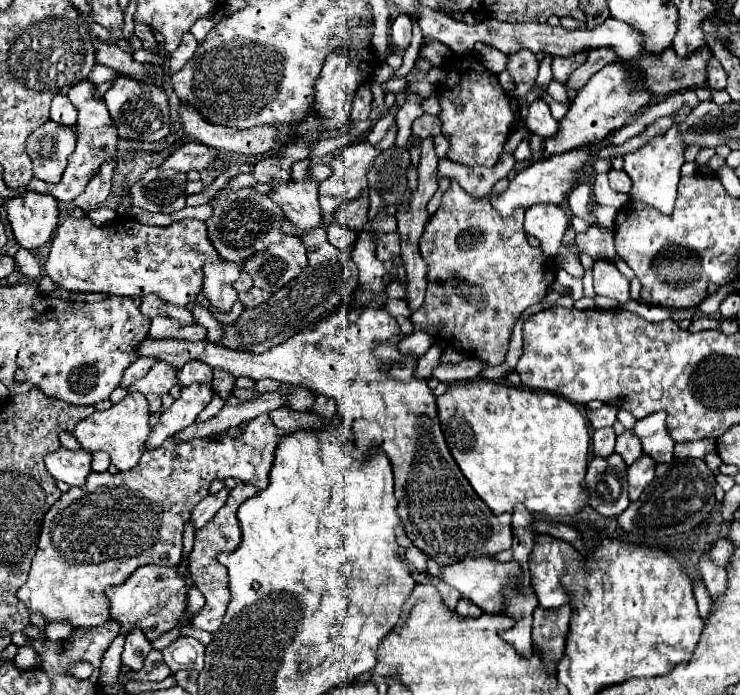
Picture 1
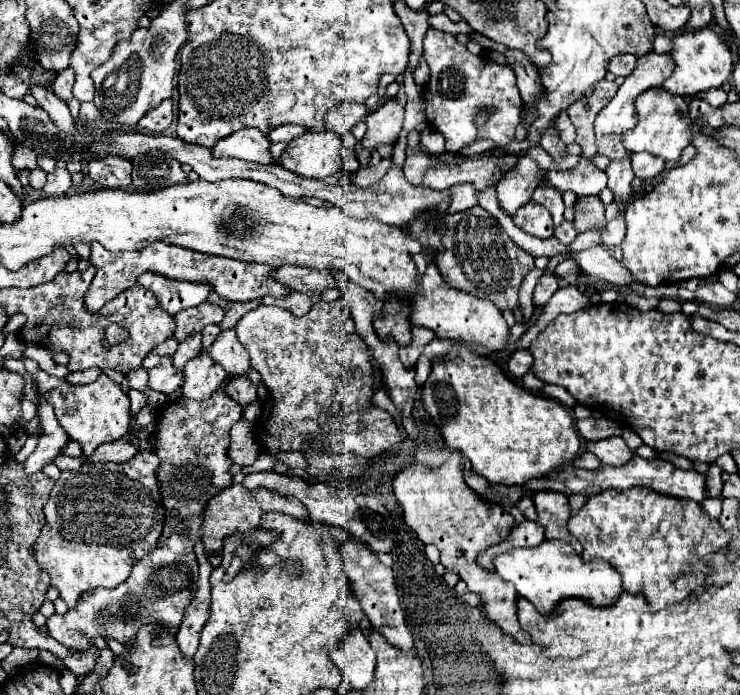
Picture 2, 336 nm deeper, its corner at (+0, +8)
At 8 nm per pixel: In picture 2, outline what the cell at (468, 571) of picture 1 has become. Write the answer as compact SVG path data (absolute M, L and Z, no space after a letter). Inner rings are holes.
M543 541L537 547L515 547L493 559L495 573L515 585L517 595L527 597L535 609L543 615L555 611L555 607L567 597L587 597L591 605L611 605L623 591L619 575L605 561L583 561L567 541Z

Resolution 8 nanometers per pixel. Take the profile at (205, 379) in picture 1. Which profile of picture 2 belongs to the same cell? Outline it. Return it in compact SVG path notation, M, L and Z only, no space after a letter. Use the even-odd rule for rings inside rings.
M193 333L191 337L187 337L187 339L179 345L177 353L173 355L173 365L175 365L177 369L183 369L183 367L185 367L185 363L187 363L187 361L191 361L193 357L197 357L201 351L203 351L201 333Z

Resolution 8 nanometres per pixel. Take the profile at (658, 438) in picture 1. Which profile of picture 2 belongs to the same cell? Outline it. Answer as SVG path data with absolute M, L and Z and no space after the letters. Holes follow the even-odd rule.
M607 437L597 443L587 443L585 449L595 453L601 459L601 463L605 463L605 465L623 465L631 457L637 455L633 449L627 447L623 437Z

